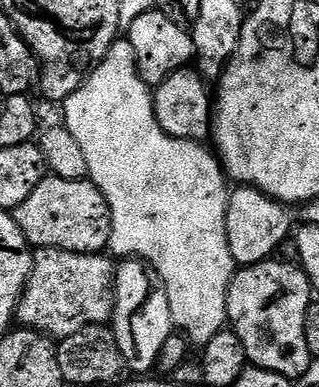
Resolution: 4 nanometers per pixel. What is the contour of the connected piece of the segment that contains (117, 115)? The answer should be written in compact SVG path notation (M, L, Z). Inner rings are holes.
M117 39L111 44L110 51L105 55L105 59L87 77L87 82L73 95L69 95L66 101L62 102L61 109L67 118L65 124L67 130L77 139L77 144L81 146L81 151L85 154L85 160L89 162L89 180L96 185L105 195L107 205L111 209L111 243L110 248L128 249L128 254L134 255L140 261L146 261L152 270L162 281L165 291L169 295L169 311L171 312L171 324L178 332L182 333L192 346L202 347L213 339L228 324L227 319L227 292L231 286L231 279L237 272L237 264L230 253L229 239L226 237L226 207L229 196L229 181L223 171L223 166L219 164L216 154L210 148L205 148L200 142L186 141L185 139L173 138L162 129L158 119L155 118L154 103L152 96L152 86L147 85L141 79L139 69L135 66L135 52L131 42L126 39Z

